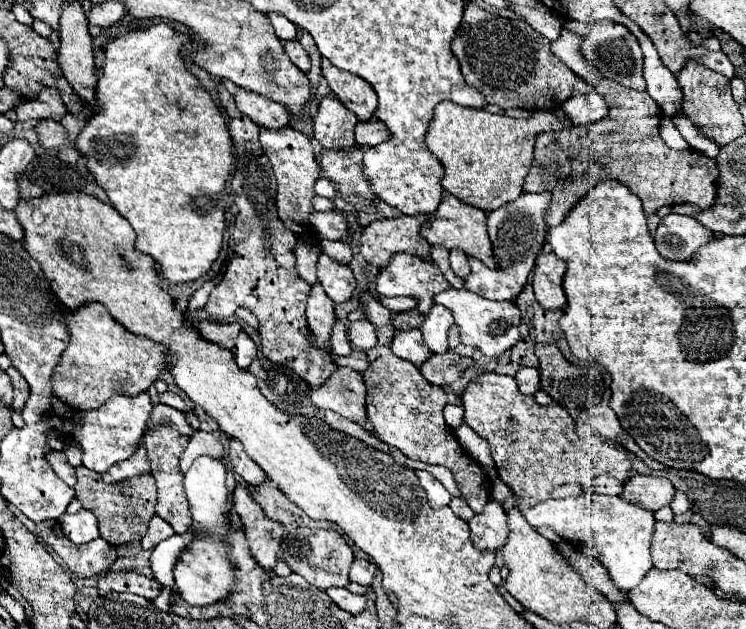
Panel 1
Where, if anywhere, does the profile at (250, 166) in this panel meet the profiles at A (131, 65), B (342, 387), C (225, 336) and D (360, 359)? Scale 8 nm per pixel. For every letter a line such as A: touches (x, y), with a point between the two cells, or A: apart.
A: touches (233, 151)
B: touches (325, 382)
C: touches (212, 319)
D: touches (334, 361)

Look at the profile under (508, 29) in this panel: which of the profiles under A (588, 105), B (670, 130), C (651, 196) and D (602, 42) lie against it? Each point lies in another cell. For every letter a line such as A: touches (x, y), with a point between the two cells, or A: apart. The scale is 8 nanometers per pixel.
A: touches (576, 94)
B: apart
C: touches (568, 67)
D: apart

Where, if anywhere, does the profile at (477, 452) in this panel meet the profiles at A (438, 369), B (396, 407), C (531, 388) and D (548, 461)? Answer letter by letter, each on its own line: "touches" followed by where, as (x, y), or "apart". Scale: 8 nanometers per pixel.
A: apart
B: touches (471, 456)
C: apart
D: touches (486, 442)

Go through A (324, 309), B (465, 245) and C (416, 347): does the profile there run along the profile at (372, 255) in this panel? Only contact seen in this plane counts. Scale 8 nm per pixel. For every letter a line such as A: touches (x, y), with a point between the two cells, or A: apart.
A: apart
B: touches (423, 235)
C: apart

